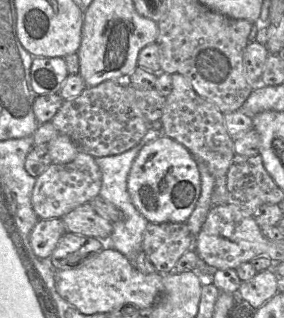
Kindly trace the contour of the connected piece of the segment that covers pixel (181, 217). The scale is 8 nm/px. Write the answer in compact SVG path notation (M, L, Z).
M166 136L158 137L145 144L135 157L127 191L135 208L149 223L186 223L201 191L197 161L183 145Z

